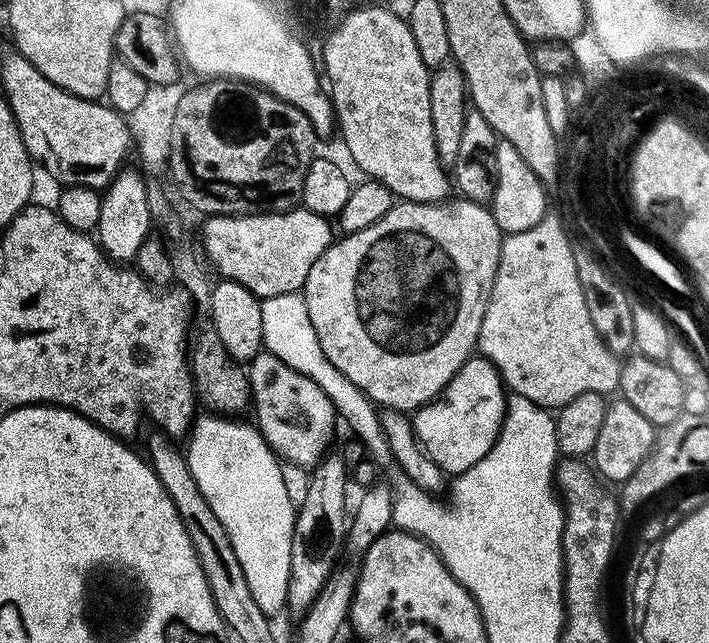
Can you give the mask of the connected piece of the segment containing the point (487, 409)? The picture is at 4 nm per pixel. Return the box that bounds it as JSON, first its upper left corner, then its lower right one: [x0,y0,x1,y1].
[412,358,506,474]

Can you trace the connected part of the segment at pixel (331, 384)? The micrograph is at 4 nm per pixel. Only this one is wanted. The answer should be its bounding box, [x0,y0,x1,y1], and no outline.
[260,292,392,461]

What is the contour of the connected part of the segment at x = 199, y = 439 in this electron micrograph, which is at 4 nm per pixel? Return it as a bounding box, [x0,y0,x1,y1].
[186,414,297,617]

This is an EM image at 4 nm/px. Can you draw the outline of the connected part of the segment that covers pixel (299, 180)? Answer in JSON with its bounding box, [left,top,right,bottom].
[174,78,318,217]

